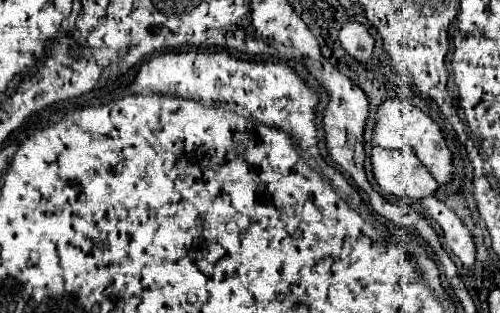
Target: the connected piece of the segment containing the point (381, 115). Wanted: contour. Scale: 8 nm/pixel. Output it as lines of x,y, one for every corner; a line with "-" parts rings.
383,99
383,103
377,109
371,143
385,147
385,149
401,149
401,147
409,145
411,149
415,149
417,159
429,169
429,173
435,177
435,181
439,185
445,185
449,181
449,177
453,175
451,151
445,145
439,125
429,115
425,115
421,109
417,109
415,105
411,105
405,99
401,99
401,101
399,99

